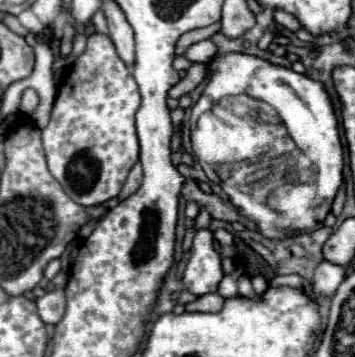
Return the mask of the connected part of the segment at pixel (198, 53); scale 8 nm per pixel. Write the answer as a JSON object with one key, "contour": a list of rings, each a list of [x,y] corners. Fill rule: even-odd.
{"contour":[[[202,40],[202,42],[198,42],[198,44],[192,44],[188,50],[186,50],[186,58],[188,60],[192,60],[192,62],[204,62],[204,64],[208,64],[208,62],[212,62],[212,58],[218,54],[218,46],[214,44],[214,40]]]}

